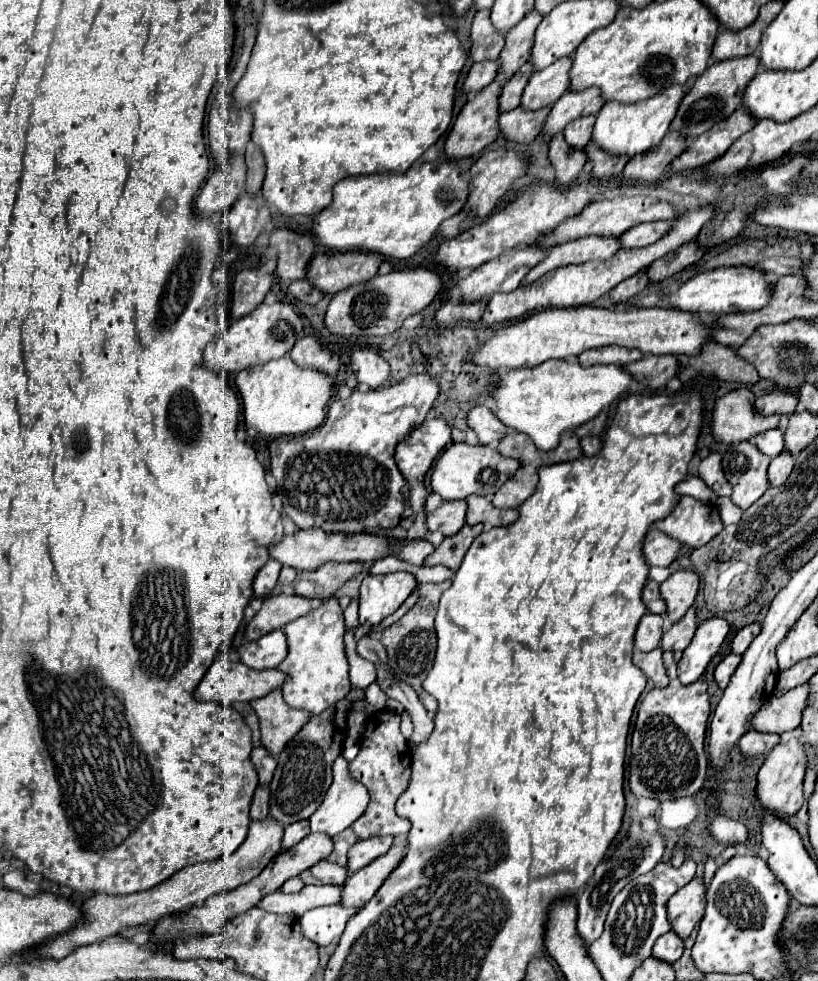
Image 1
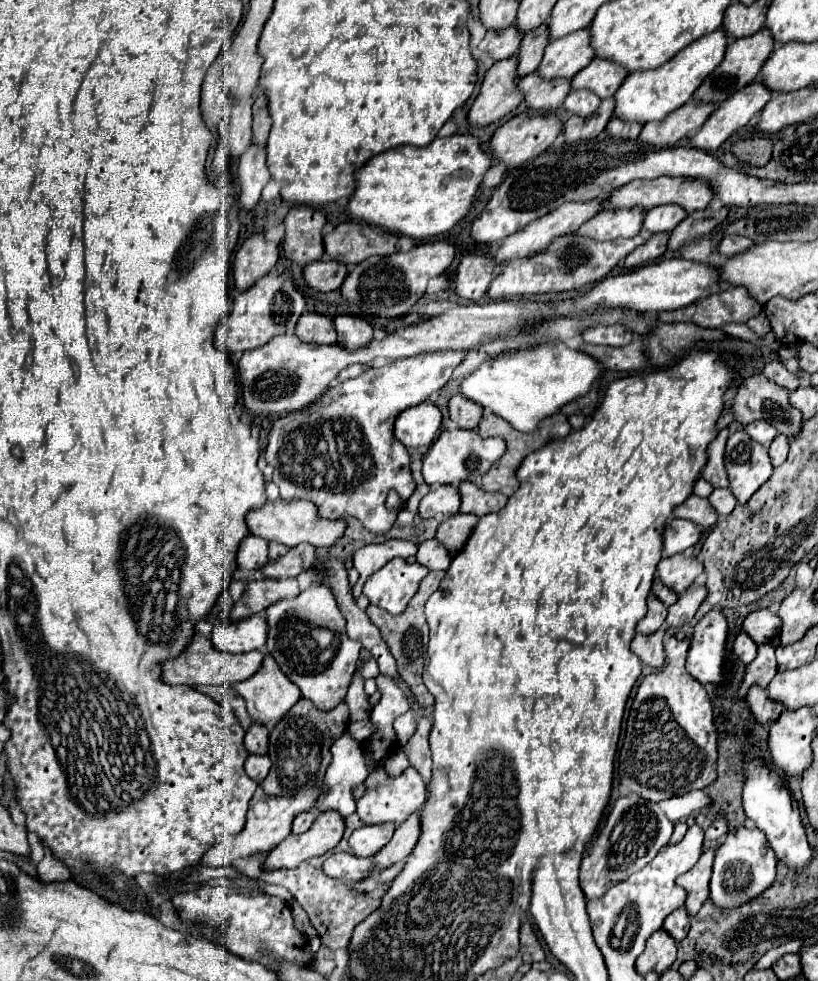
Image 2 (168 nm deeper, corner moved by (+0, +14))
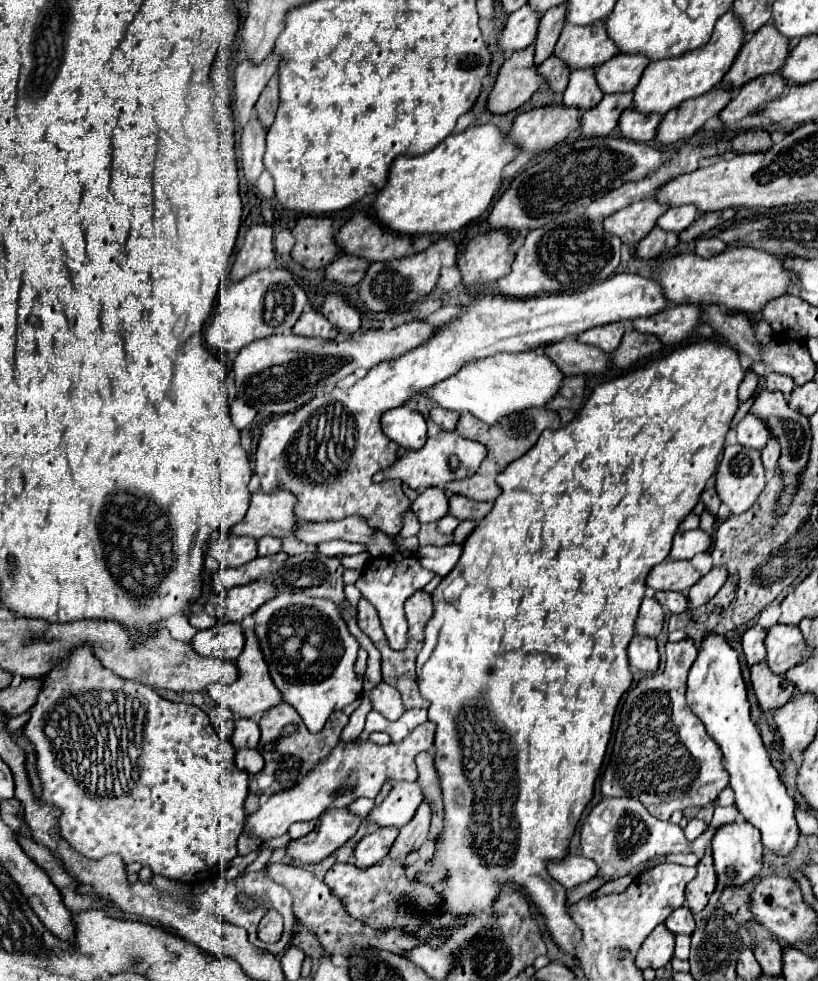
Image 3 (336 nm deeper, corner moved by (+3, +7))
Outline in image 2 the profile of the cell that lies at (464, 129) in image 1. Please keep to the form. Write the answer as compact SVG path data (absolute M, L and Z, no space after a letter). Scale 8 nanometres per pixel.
M516 58L496 62L484 76L482 88L468 110L470 126L488 126L518 108L522 94L516 90Z

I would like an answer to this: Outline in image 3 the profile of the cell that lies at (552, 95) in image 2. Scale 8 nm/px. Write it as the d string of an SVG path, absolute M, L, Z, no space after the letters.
M551 55L547 61L543 61L543 65L539 65L539 73L547 79L551 91L555 93L563 93L569 81L569 65L565 61L561 61L559 57Z

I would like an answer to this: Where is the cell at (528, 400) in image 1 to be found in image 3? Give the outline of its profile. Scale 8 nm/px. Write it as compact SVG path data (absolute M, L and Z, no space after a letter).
M541 351L497 353L485 359L469 361L453 377L447 377L429 391L423 391L423 395L443 409L457 413L467 411L487 425L495 425L505 415L529 407L545 407L547 401L561 389L563 377L565 375L555 367L555 363L551 363L551 359Z

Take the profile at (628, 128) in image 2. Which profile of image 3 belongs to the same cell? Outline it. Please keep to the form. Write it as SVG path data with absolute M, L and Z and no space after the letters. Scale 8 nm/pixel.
M629 107L629 109L625 109L621 113L619 129L621 129L621 135L625 139L645 143L645 141L651 141L655 137L655 129L659 127L659 121L661 119L663 117L659 117L657 113L655 115L635 113L635 107Z

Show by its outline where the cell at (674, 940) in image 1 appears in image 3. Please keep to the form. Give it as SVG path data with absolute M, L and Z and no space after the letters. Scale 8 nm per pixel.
M687 905L675 909L667 919L665 919L665 925L671 933L679 935L679 933L687 933L691 935L693 929L695 929L695 921L693 921L693 913L689 911Z

